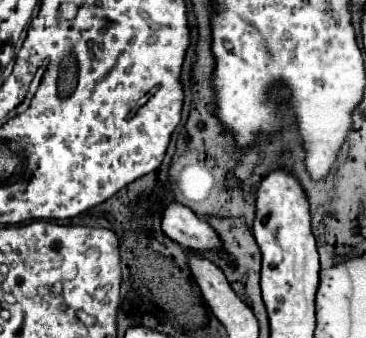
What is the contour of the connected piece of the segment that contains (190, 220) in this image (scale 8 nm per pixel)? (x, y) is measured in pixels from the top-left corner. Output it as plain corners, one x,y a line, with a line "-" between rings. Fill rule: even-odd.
167,203
161,211
161,229
163,233
183,245
185,249
205,251
205,249
219,249
219,237
201,217
197,217
189,207
181,203

